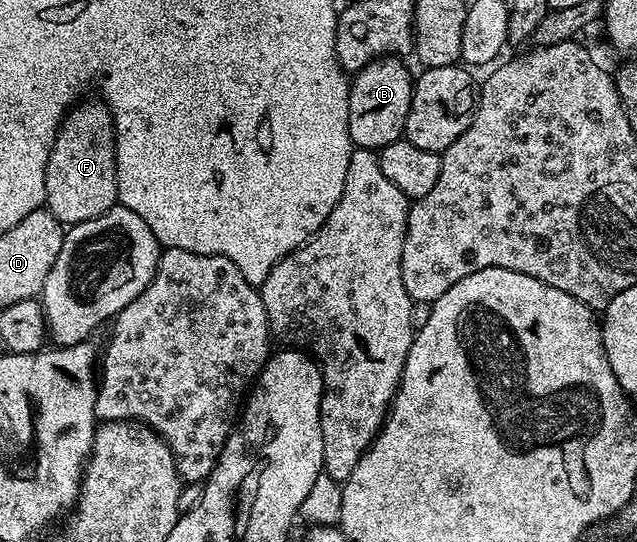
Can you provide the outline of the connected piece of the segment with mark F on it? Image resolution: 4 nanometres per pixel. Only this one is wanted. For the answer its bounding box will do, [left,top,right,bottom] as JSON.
[45,102,119,225]

